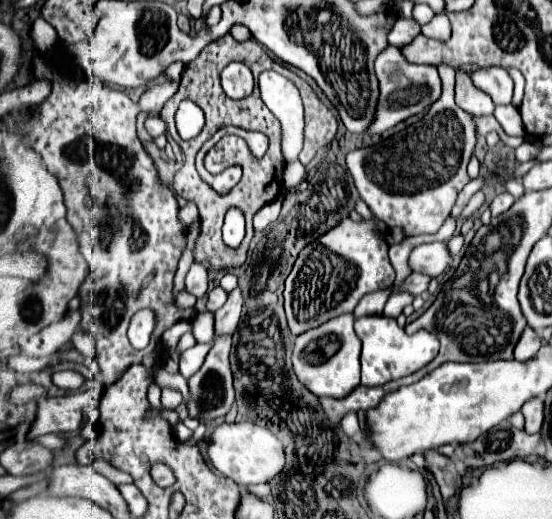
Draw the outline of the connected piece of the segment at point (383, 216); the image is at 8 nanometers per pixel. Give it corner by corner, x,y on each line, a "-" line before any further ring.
445,63
437,67
443,79
443,95
421,121
379,145
355,149
347,155
347,169
355,179
361,199
377,219
387,223
387,227
401,227
405,237
437,233
449,217
459,191
471,181
467,163
477,143
473,117
453,101
455,69

